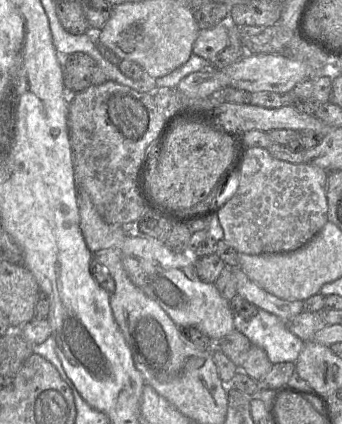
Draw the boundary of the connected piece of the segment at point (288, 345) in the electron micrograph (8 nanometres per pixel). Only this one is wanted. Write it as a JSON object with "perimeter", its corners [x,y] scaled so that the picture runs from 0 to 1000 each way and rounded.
{"perimeter":[[[769,729],[728,755],[693,755],[693,776],[740,814],[772,823],[798,858],[863,856],[889,814],[889,804],[845,781],[825,752]]]}

